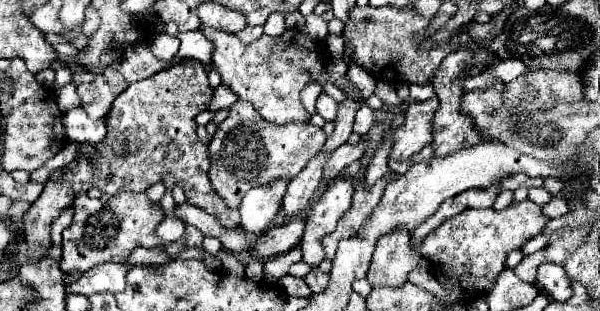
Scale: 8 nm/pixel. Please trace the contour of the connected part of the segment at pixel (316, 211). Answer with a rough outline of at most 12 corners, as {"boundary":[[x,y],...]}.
{"boundary":[[337,176],[309,206],[303,262],[317,266],[323,234],[351,208],[353,182]]}

